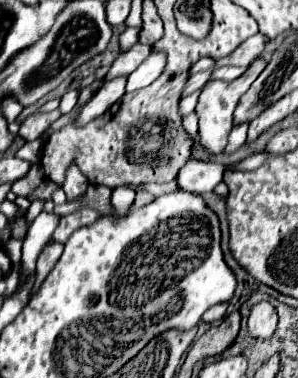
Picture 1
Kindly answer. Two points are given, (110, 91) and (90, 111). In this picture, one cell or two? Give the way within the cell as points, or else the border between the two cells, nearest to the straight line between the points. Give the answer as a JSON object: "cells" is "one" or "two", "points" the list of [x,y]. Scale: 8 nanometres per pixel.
{"cells":"one","points":[[100,102]]}

